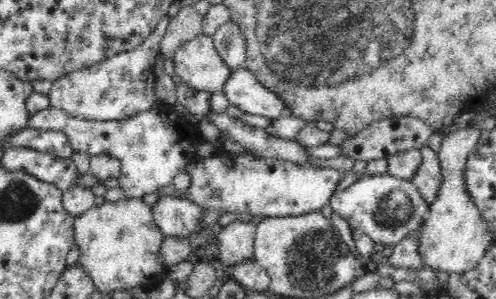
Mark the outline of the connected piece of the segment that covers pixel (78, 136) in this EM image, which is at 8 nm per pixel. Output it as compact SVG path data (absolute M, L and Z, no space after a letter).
M155 102L148 110L130 115L122 120L99 121L88 120L78 116L71 116L57 108L47 107L41 111L32 113L27 118L27 128L42 131L55 131L66 135L74 153L86 153L94 156L101 153L109 153L120 161L119 186L125 191L125 198L141 197L143 193L153 193L159 187L172 185L173 177L177 175L177 169L190 161L195 155L193 144L201 141L197 124L193 124L188 118L177 110L177 107Z

